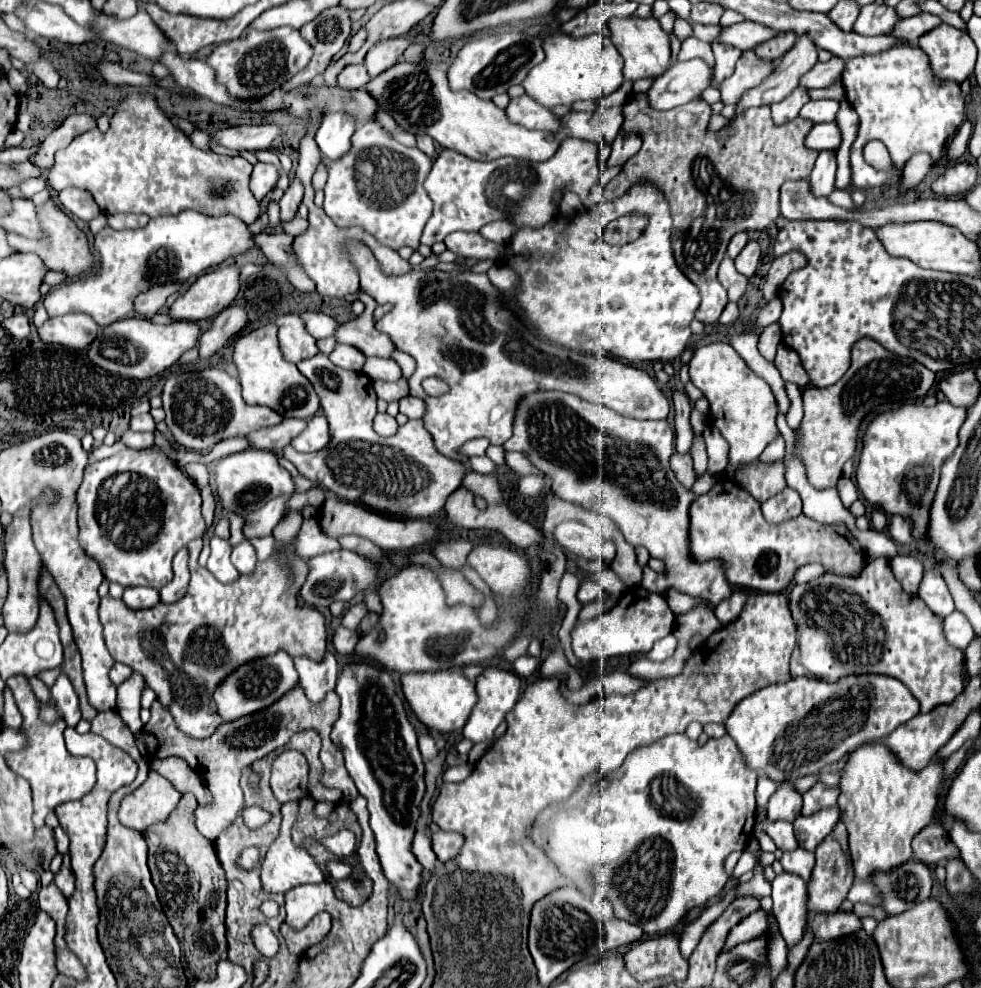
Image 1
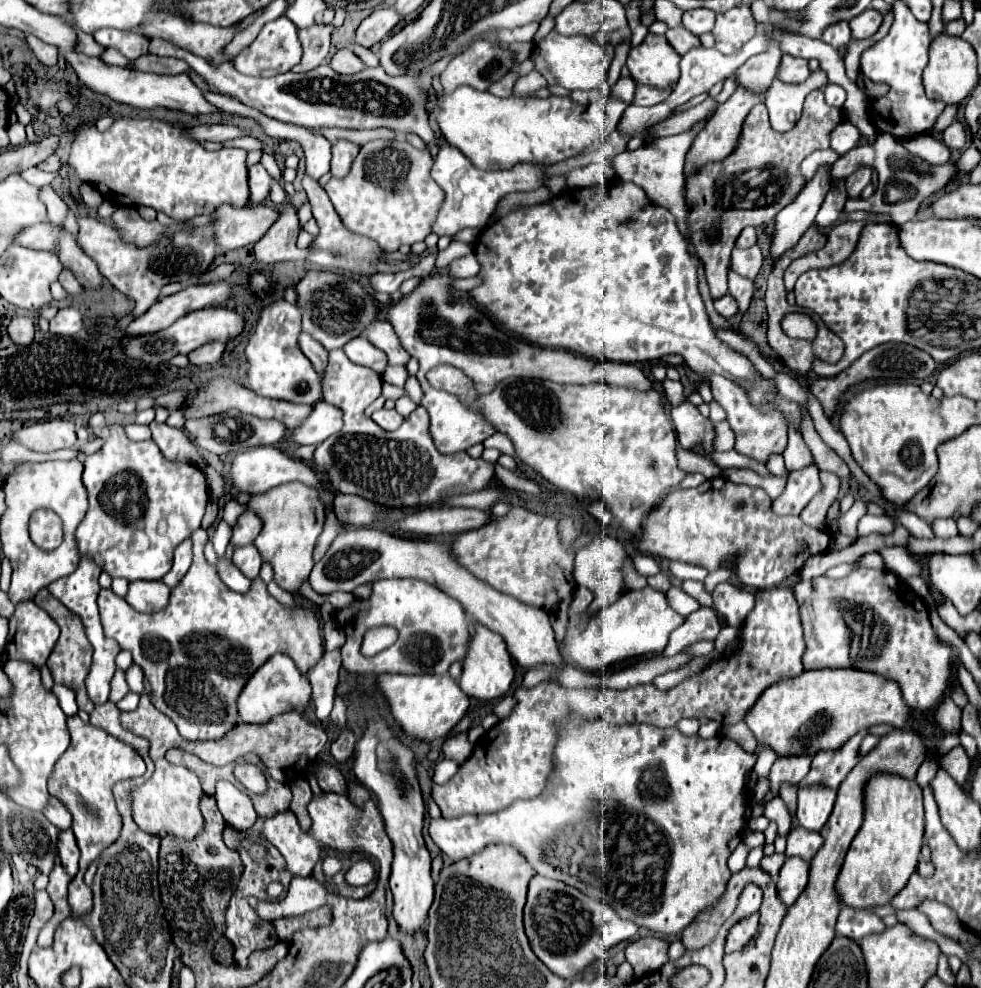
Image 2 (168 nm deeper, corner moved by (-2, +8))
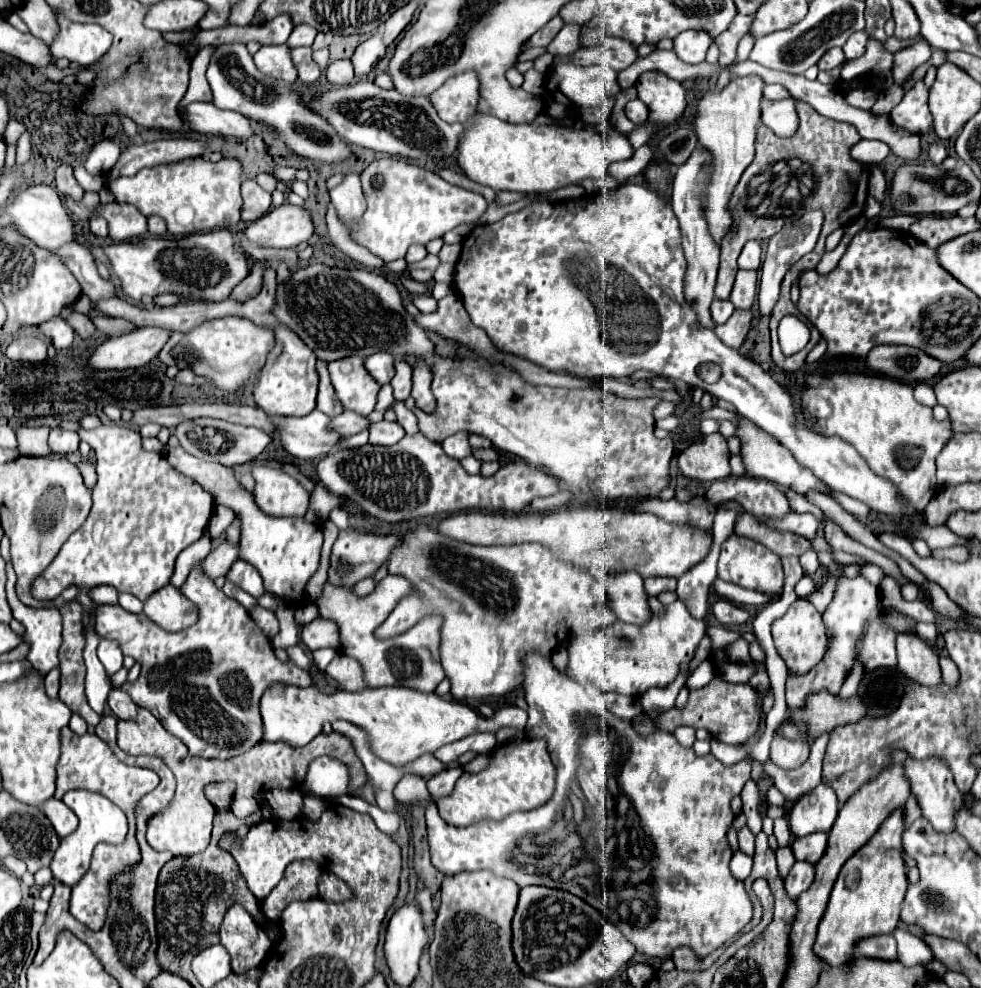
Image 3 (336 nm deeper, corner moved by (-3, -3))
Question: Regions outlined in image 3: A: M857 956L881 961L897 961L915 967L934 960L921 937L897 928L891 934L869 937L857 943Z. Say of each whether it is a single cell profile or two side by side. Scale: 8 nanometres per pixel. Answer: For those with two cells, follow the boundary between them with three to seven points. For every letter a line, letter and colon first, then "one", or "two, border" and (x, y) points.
A: two, border (891, 933), (896, 942), (898, 959)

